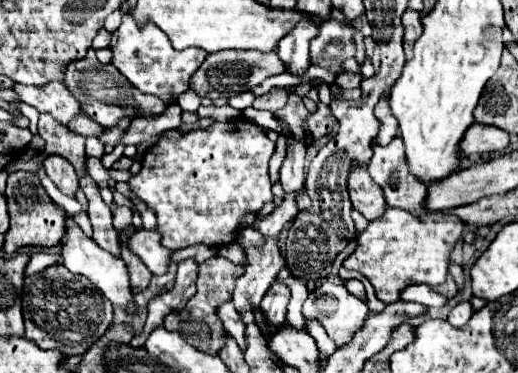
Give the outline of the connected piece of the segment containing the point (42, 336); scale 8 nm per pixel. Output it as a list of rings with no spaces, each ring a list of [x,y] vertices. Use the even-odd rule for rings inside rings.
[[[50,266],[24,280],[22,314],[26,338],[38,344],[42,350],[56,348],[64,356],[84,356],[112,324],[114,308],[112,302],[84,276],[76,276],[64,266]]]

